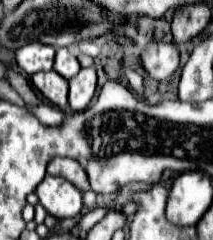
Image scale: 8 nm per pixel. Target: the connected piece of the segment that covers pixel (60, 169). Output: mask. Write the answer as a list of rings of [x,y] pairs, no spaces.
[[[52,158],[52,162],[48,164],[48,174],[52,176],[62,176],[68,182],[72,182],[80,192],[86,192],[90,188],[86,172],[82,170],[82,166],[72,160],[72,158]]]

